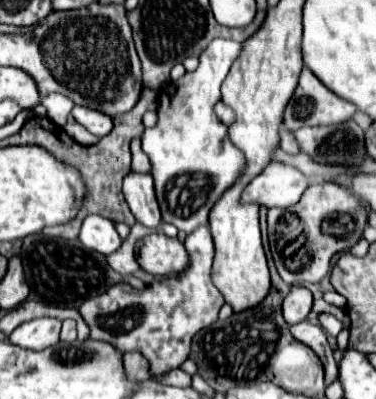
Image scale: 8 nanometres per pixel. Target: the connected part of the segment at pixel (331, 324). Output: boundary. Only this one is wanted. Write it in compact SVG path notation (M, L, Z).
M320 313L318 318L326 332L334 337L344 328L344 325L329 313Z

